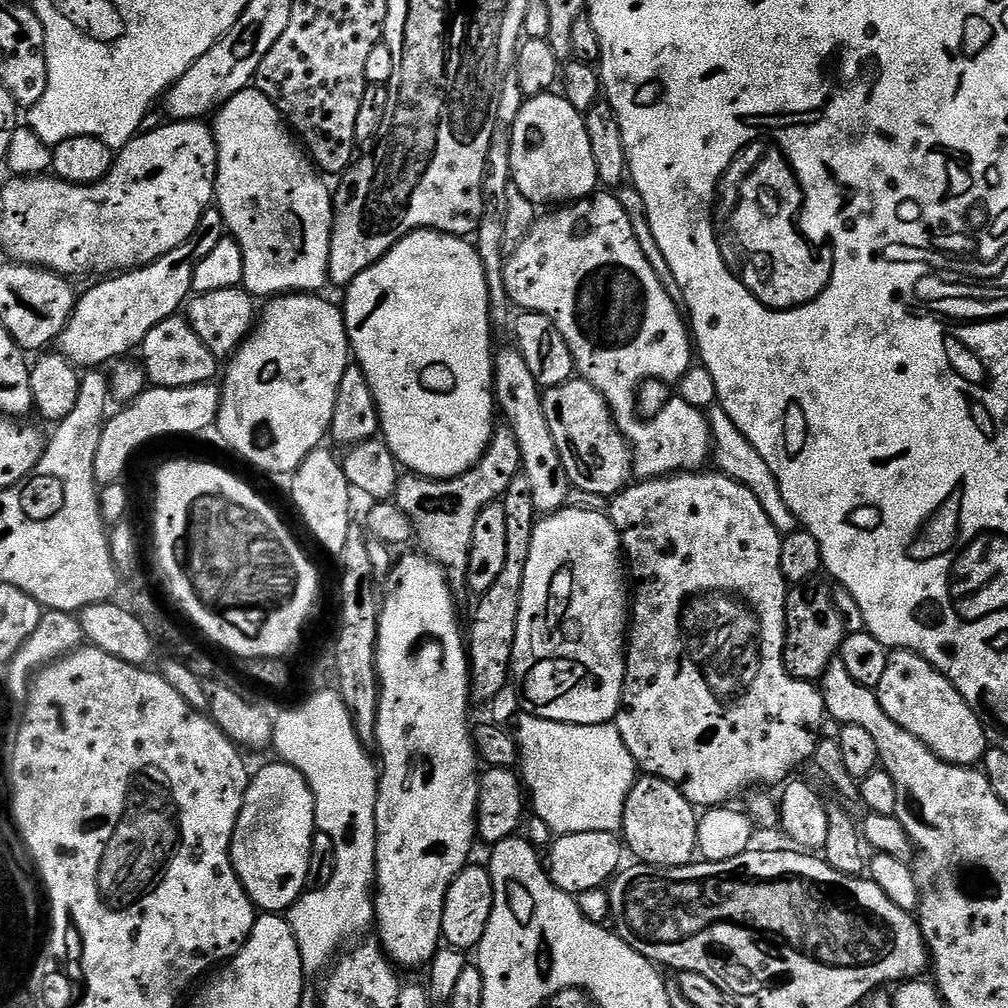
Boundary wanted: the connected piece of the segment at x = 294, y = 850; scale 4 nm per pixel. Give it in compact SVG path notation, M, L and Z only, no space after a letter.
M268 764L253 775L232 835L232 865L246 894L264 914L284 914L308 888L310 846L318 831L314 794L295 766Z

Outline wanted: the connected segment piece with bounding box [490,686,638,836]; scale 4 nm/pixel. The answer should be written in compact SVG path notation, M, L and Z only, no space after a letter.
M508 686L492 699L490 711L491 719L495 723L510 729L516 741L518 768L530 797L531 811L532 808L536 811L535 815L542 822L546 822L552 833L556 836L594 831L619 833L623 829L626 798L634 786L638 769L630 750L626 750L626 742L622 742L615 723L578 726L531 716L521 709L519 696Z

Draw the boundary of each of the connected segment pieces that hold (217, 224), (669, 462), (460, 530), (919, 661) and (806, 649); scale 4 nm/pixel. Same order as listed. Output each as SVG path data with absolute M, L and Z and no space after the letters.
M209 206L202 214L198 226L194 226L194 234L190 234L190 238L186 238L186 242L182 242L182 246L170 250L170 254L162 254L162 258L158 258L145 268L133 268L131 272L109 275L107 278L101 279L104 280L101 284L86 289L77 299L76 309L70 314L60 335L58 341L60 355L75 364L77 369L87 370L111 365L132 354L128 352L135 353L146 338L146 334L150 334L150 330L154 330L154 326L158 326L158 322L177 315L187 305L193 295L192 283L198 262L202 262L202 258L206 258L206 254L210 254L210 250L214 250L214 246L218 246L218 242L225 234L224 219L219 208Z
M600 190L582 200L573 200L545 212L548 213L537 219L526 238L522 238L505 259L505 286L509 301L515 307L517 304L517 309L540 312L558 326L558 334L562 334L566 346L570 346L576 372L606 398L618 430L632 449L632 470L640 480L655 480L657 476L681 470L703 469L712 452L712 428L708 416L700 413L690 401L672 398L652 419L634 414L638 408L637 395L645 380L673 382L687 374L692 360L694 364L694 340L677 301L670 298L664 283L658 274L654 274L654 266L650 266L646 254L642 254L642 246L638 246L626 210L622 210L615 195Z
M501 426L495 429L480 460L462 475L451 476L449 480L430 480L408 474L397 483L394 503L412 519L415 539L420 539L424 547L421 548L423 555L447 571L453 589L463 589L468 579L468 559L478 514L482 514L484 505L503 497L510 482L521 472L518 442L511 428Z
M903 650L889 651L884 677L882 677L882 682L878 682L874 691L882 710L886 710L886 714L890 714L890 718L894 718L894 722L898 722L902 730L914 734L914 738L918 738L918 742L925 744L938 758L963 768L979 765L983 761L990 747L988 736L984 733L985 721L979 712L975 712L968 705L966 698L958 694L956 687L936 667L926 662L926 658Z
M796 586L788 593L786 602L786 638L784 639L784 665L799 680L818 682L824 676L828 663L837 655L846 631L840 612L830 611L829 593L820 588Z

